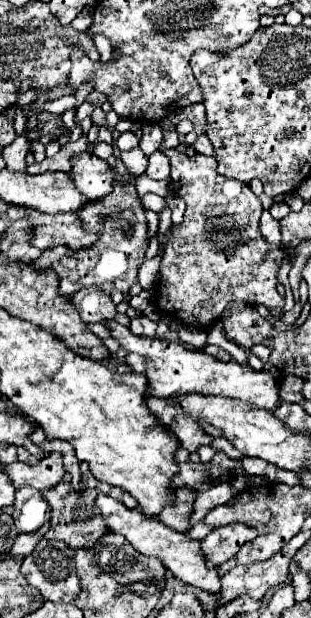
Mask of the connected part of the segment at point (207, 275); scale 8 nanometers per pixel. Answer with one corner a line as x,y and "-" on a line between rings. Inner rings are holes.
164,150
164,154
170,158
170,186
176,196
182,196
186,200
186,214
184,222
178,226
172,226
170,240
166,244
166,252
162,256
160,264
160,284
156,292
156,306
160,312
168,314
170,318
178,320
184,326
194,326
194,328
208,328
212,322
216,322
228,302
240,300
240,302
258,302
264,304
269,310
284,308
284,298
276,290
276,272
284,260
286,250
282,246
268,244
260,230
258,230
258,220
262,214
262,204
258,196
248,188
248,184
230,180
226,176
220,176
216,172
216,158
214,156
188,156
186,152
178,150
-
220,240
234,240
240,242
234,248
222,248

